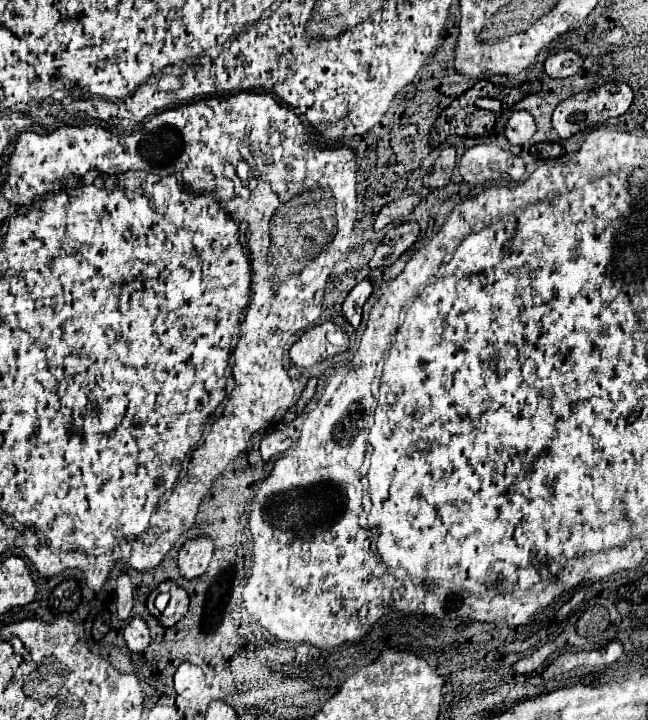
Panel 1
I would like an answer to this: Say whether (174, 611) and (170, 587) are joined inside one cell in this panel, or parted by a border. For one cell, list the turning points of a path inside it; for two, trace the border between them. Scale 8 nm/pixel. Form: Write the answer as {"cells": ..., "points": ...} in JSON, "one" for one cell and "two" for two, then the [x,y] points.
{"cells":"one","points":[[175,596]]}

